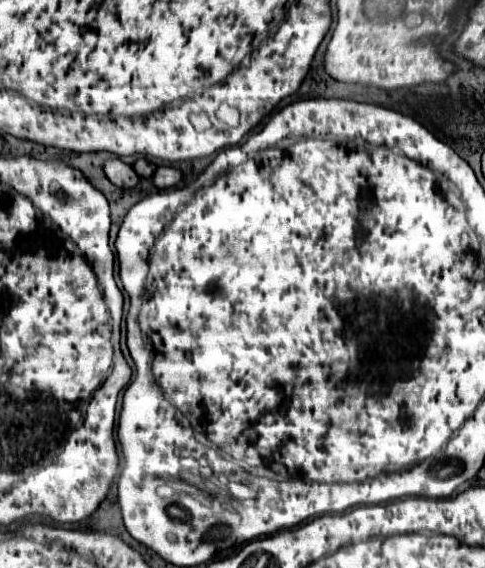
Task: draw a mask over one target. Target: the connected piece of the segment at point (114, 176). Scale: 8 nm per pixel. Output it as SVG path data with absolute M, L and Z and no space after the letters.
M118 158L106 160L104 162L104 174L108 176L108 180L120 188L132 188L138 182L138 174L134 172L132 166L124 164Z

